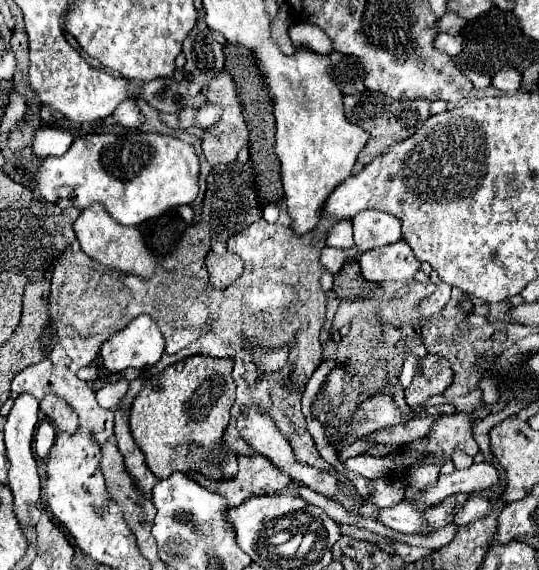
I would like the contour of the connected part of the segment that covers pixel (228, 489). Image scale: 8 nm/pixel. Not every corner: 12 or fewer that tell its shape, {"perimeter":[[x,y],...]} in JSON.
{"perimeter":[[264,456],[240,458],[238,474],[194,480],[226,498],[226,506],[274,494],[288,486]]}

